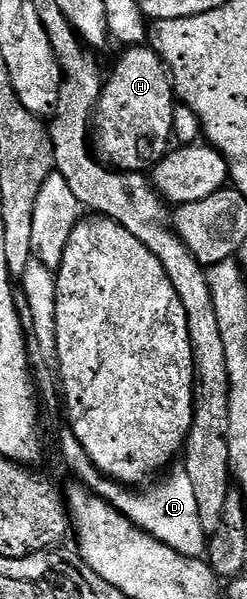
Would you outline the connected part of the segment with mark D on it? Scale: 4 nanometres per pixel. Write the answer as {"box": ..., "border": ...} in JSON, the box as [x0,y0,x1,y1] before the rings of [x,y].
{"box":[116,469,207,558],"border":[[[177,469],[177,472],[166,477],[164,476],[161,483],[147,491],[133,491],[130,492],[133,494],[125,499],[116,500],[116,509],[151,537],[166,541],[175,552],[184,557],[202,558],[207,551],[207,533],[204,533],[201,527],[203,518],[193,482],[183,469]]]}

